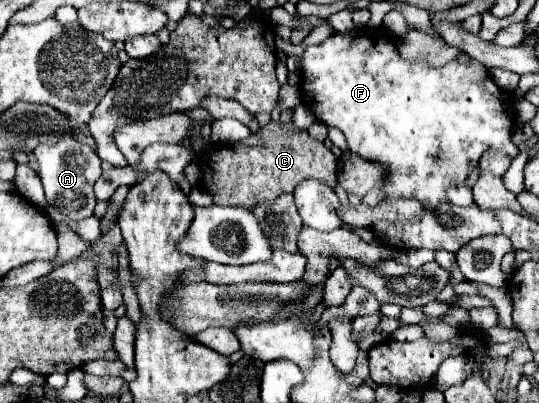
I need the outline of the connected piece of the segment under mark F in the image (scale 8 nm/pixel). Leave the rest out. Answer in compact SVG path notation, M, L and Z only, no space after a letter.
M336 33L336 35L328 37L328 39L324 39L322 43L310 45L306 49L304 59L302 59L302 87L300 87L300 95L302 95L302 105L308 107L316 115L318 121L322 121L322 123L326 123L330 127L338 127L344 133L350 153L354 153L354 155L358 155L358 157L362 157L366 161L374 161L382 169L386 169L388 179L386 179L386 185L382 187L384 201L396 201L400 197L408 197L408 199L420 201L424 209L434 209L436 205L446 203L446 189L448 189L448 185L462 183L468 177L468 173L478 165L478 159L480 159L480 155L484 151L496 149L496 151L506 153L512 159L518 155L518 147L512 145L512 141L510 141L512 123L514 123L512 95L502 91L492 81L488 69L482 63L474 61L474 59L470 63L452 61L452 63L448 63L444 67L430 67L430 65L424 65L424 63L418 63L418 61L404 61L398 55L396 43L392 39L388 39L388 37L368 37L368 35L360 35L360 33Z

